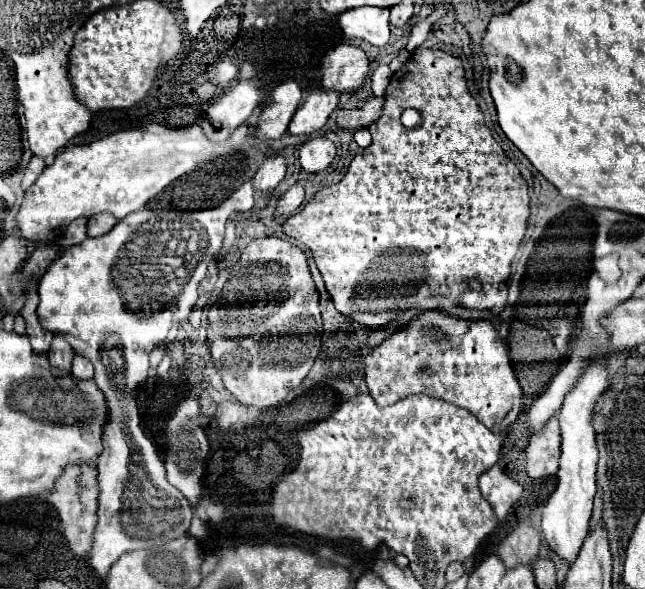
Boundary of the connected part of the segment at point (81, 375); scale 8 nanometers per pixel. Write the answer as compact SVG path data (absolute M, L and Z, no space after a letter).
M74 353L72 373L74 373L78 379L90 379L90 377L94 375L94 367L92 367L92 363L90 363L86 357L82 357L82 355Z

